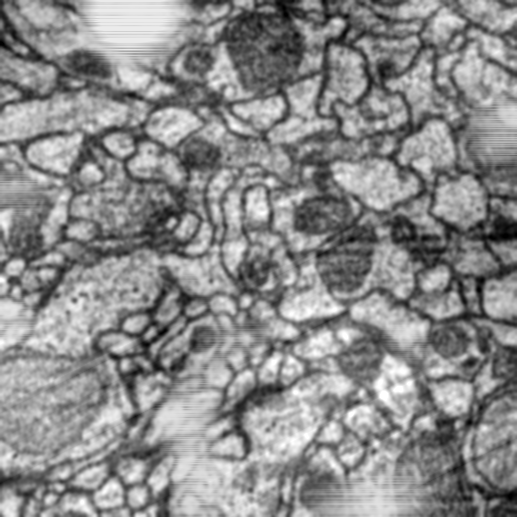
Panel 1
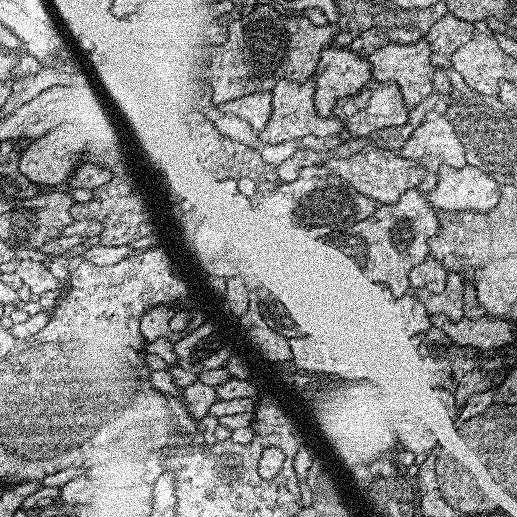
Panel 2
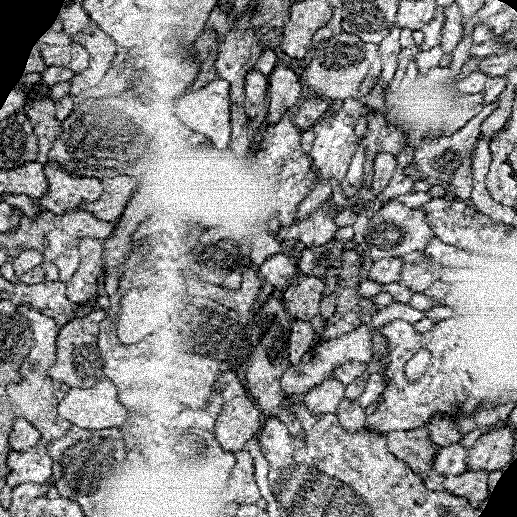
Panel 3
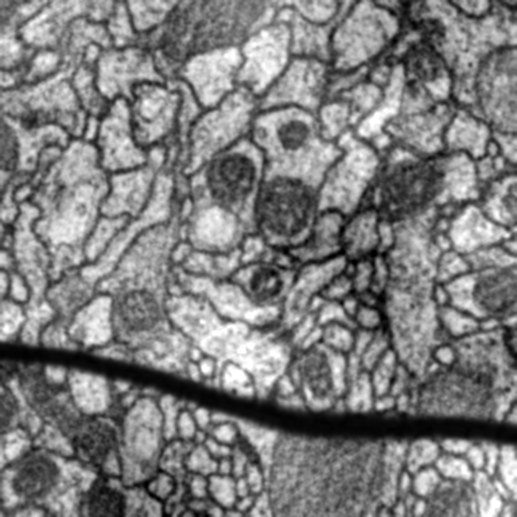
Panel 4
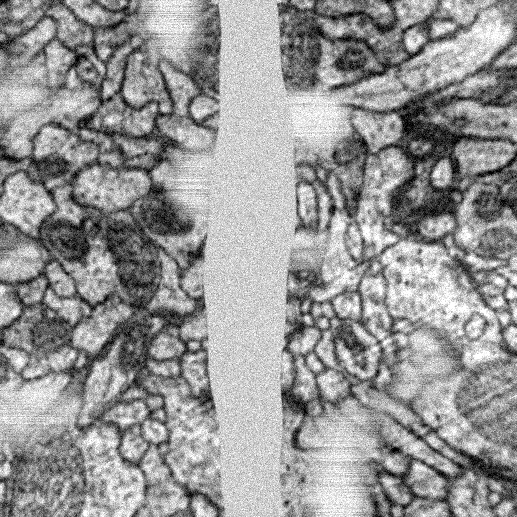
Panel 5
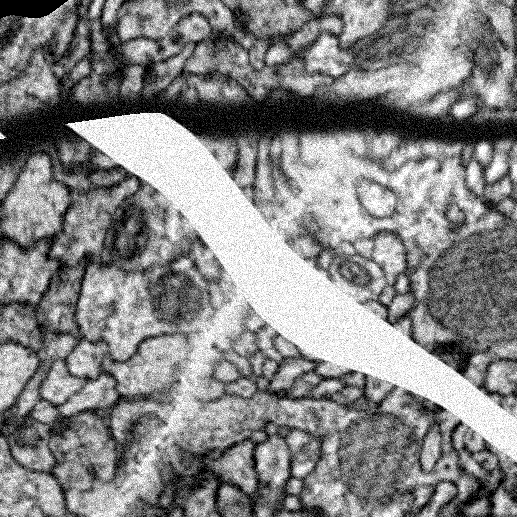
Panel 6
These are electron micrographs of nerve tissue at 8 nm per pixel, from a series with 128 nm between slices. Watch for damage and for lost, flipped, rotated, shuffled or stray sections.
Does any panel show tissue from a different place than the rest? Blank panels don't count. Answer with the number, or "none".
none

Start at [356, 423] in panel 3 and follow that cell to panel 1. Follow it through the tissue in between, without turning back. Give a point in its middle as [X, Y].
[350, 451]

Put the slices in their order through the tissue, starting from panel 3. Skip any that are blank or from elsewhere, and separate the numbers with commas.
3, 5, 1, 2, 4, 6

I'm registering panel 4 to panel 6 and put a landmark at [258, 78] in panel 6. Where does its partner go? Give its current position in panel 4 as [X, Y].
[38, 269]

